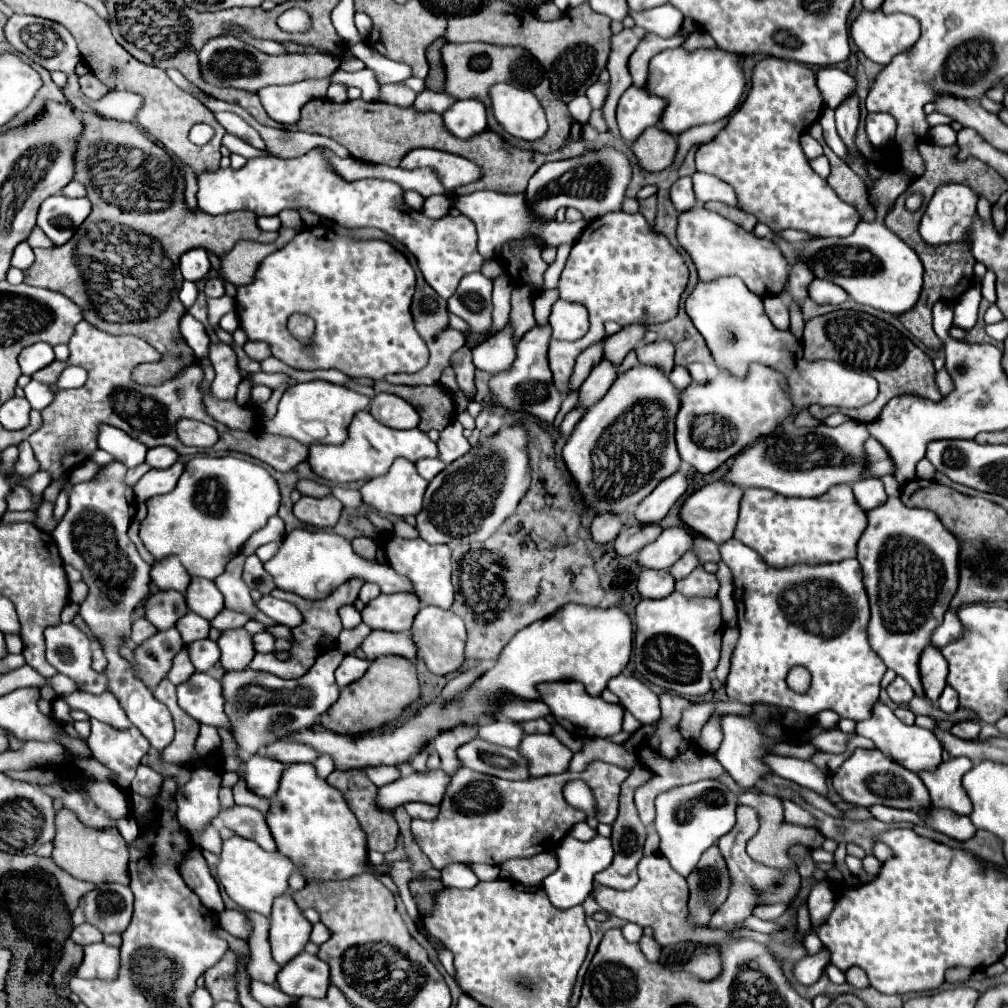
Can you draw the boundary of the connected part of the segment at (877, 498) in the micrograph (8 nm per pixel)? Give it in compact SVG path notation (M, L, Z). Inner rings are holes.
M862 478L862 480L854 482L852 492L854 492L858 506L866 512L872 508L878 508L880 504L884 504L888 500L888 496L884 496L884 486L878 478Z

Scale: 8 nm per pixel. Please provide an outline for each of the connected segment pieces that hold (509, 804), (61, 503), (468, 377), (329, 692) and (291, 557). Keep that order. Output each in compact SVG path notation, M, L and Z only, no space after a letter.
M594 760L582 772L562 772L556 776L542 776L524 782L502 780L470 768L458 768L452 776L440 804L436 820L412 820L412 836L422 852L430 858L434 868L444 868L452 862L482 862L502 864L510 858L528 858L540 852L554 852L564 840L568 830L586 820L586 812L566 804L562 788L570 780L582 780L594 792L596 818L612 824L618 814L620 784L630 772L626 768Z
M62 490L54 504L53 518L59 522L68 508L68 494L69 490Z
M460 348L458 352L454 352L454 356L450 358L450 366L456 372L456 382L458 386L468 392L474 394L476 386L474 386L474 366L472 366L472 356L470 356L470 348Z
M334 648L318 656L316 664L296 680L282 680L268 672L244 670L244 672L226 672L222 676L222 688L226 698L226 716L232 724L232 734L238 742L240 756L246 760L256 754L262 746L274 740L288 738L290 734L310 728L318 722L318 716L326 712L338 700L338 686L334 682L334 670L342 662L344 654Z
M296 528L288 532L282 540L282 546L278 552L264 564L264 568L274 576L274 582L280 590L294 592L306 600L322 600L322 596L330 596L338 584L344 584L346 580L352 580L358 576L364 582L372 582L380 586L382 594L392 592L412 592L412 586L406 578L400 578L388 564L378 564L372 560L366 560L358 556L352 550L350 540L330 534L330 532L312 532L308 528Z

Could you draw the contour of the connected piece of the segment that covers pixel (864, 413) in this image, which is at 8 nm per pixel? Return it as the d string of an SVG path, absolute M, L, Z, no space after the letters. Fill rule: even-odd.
M836 310L808 320L804 326L804 358L850 362L854 368L872 374L880 382L880 394L872 404L866 404L858 410L848 410L848 412L842 410L844 414L848 414L848 418L858 422L872 422L886 406L886 402L900 394L918 394L928 400L942 398L938 384L934 380L936 370L932 360L918 346L914 346L910 338L900 334L894 326L866 312Z

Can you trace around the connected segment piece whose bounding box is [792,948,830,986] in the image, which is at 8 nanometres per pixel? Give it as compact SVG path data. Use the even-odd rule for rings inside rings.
M824 948L820 954L816 956L804 956L800 958L794 968L792 974L796 978L798 984L802 986L812 986L814 982L818 982L818 978L822 976L822 968L830 962L830 952Z

